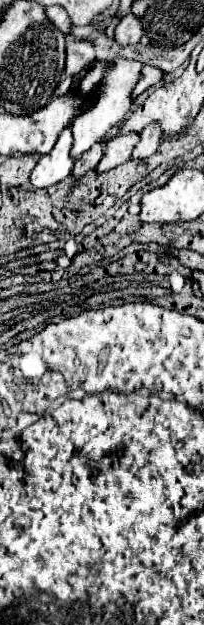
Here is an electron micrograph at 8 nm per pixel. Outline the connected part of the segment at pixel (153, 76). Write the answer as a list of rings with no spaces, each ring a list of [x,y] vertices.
[[[143,66],[143,68],[141,68],[139,82],[135,84],[135,88],[133,88],[133,92],[131,92],[131,98],[139,96],[141,92],[145,92],[145,90],[147,90],[149,86],[153,86],[153,84],[159,84],[161,78],[163,78],[163,74],[161,74],[157,68],[153,68],[153,66]]]

